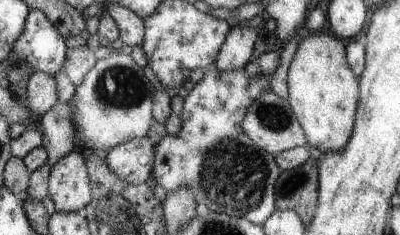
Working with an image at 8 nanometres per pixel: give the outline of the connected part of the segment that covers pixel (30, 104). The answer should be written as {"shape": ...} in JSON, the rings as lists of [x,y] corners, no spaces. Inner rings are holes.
{"shape":[[[35,72],[28,78],[27,98],[25,104],[35,117],[45,115],[55,103],[58,103],[57,83],[54,75],[45,72]]]}

